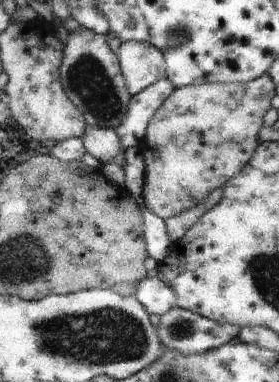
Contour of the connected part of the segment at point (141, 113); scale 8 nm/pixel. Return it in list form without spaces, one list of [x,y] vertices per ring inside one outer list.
[[[160,79],[158,83],[146,87],[144,91],[132,96],[132,101],[128,109],[128,115],[124,117],[122,125],[115,129],[122,139],[122,145],[126,148],[140,146],[144,143],[150,121],[158,109],[165,105],[166,99],[176,91],[176,85],[170,79]]]

